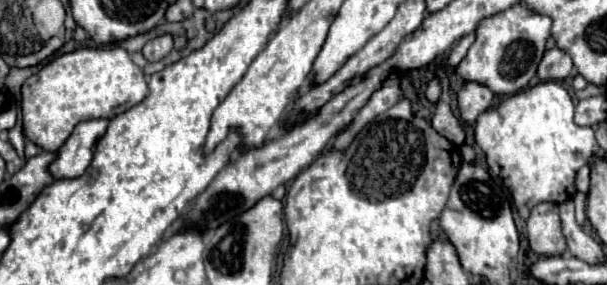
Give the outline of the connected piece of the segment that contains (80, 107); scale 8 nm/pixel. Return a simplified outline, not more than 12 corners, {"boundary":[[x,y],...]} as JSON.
{"boundary":[[121,46],[81,48],[21,88],[23,134],[57,152],[79,122],[147,96]]}

